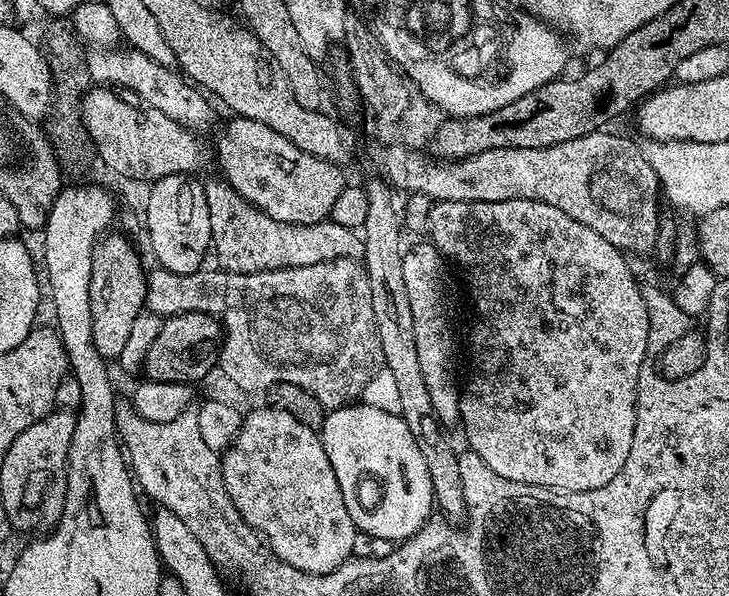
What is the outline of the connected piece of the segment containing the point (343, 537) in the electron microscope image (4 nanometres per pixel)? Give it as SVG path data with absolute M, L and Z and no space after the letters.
M271 406L256 408L245 415L236 440L222 456L222 478L224 488L230 494L238 514L255 532L264 537L272 553L282 562L315 576L330 574L338 570L347 560L353 559L358 529L346 510L342 498L342 486L334 478L334 466L326 458L317 429L302 426L298 418Z

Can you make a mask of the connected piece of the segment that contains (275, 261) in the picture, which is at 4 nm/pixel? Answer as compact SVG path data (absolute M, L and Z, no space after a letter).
M223 178L204 184L206 206L210 210L210 230L212 231L211 251L216 252L216 260L225 272L268 272L271 268L297 268L331 260L350 260L359 257L364 250L363 239L353 229L338 226L331 218L318 224L287 224L270 218L258 210L246 198L242 198Z

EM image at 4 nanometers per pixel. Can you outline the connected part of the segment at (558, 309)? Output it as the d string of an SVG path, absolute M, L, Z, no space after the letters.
M449 200L437 201L430 207L428 216L428 224L430 226L429 239L431 243L439 249L442 256L447 261L461 264L464 268L469 268L476 277L473 278L472 292L476 295L474 302L474 312L476 314L476 322L472 328L472 338L470 340L470 354L472 362L470 364L470 372L468 374L468 385L463 385L460 394L460 419L459 427L464 427L464 436L468 439L467 447L474 454L478 454L478 458L482 458L482 462L486 462L486 466L490 466L490 470L494 470L494 474L498 474L501 478L506 478L510 482L522 482L530 486L538 486L539 488L553 488L555 492L585 492L586 490L594 490L601 488L610 483L622 470L622 466L626 462L626 458L630 454L630 446L634 442L634 426L636 414L636 391L638 390L639 374L645 367L644 356L649 355L648 350L648 331L650 330L650 320L647 316L646 304L640 293L641 285L636 282L636 276L632 273L632 268L627 264L625 253L616 248L610 242L606 242L606 238L602 238L602 234L594 234L594 230L590 230L590 226L582 226L582 222L574 222L574 218L570 218L566 214L562 214L562 210L558 210L554 206L546 206L546 202L538 202L537 200L507 200L506 202L450 202Z

